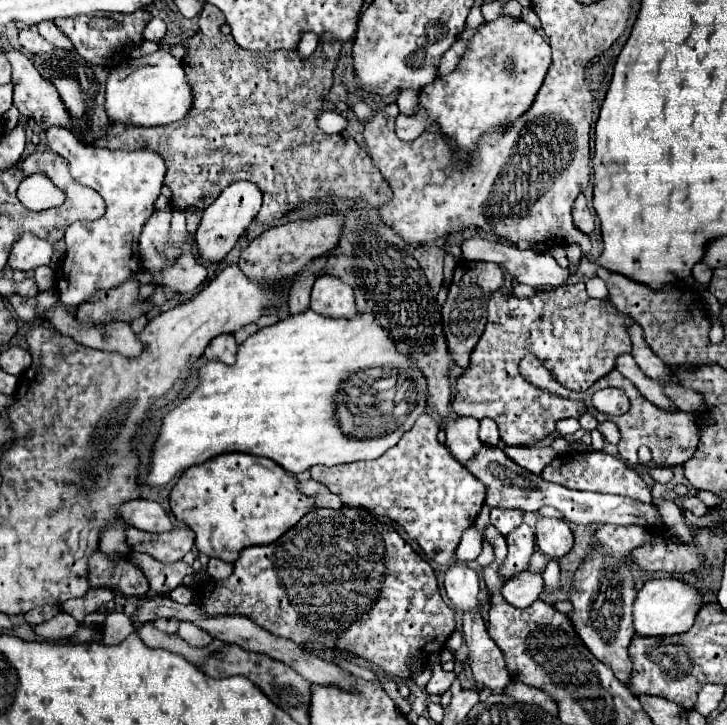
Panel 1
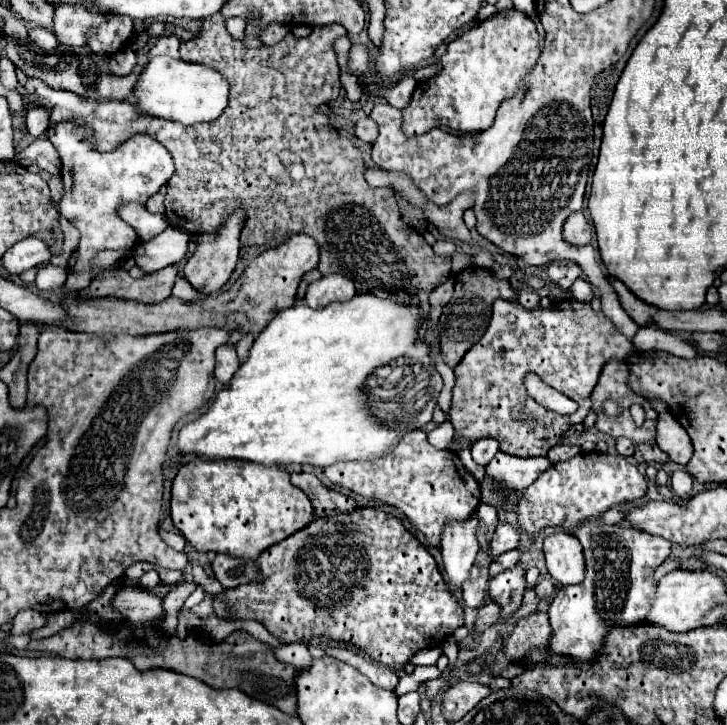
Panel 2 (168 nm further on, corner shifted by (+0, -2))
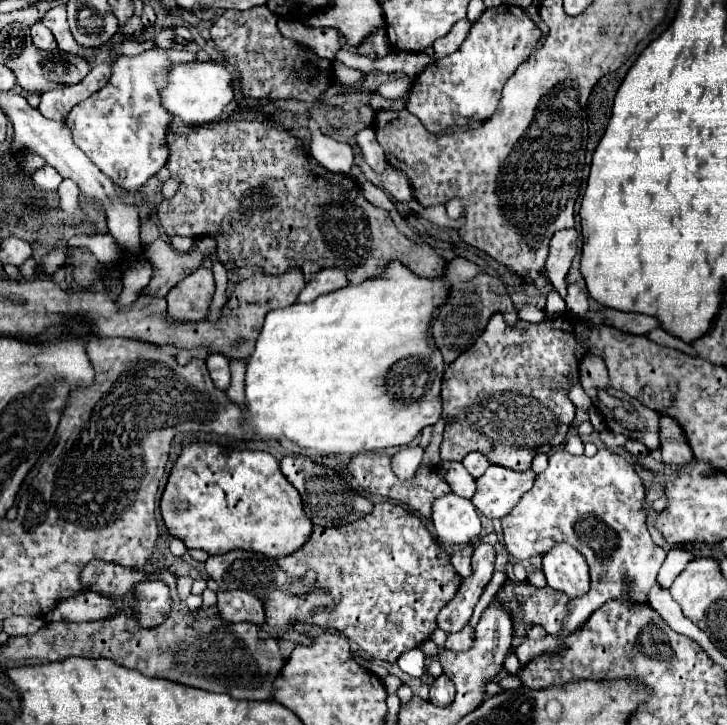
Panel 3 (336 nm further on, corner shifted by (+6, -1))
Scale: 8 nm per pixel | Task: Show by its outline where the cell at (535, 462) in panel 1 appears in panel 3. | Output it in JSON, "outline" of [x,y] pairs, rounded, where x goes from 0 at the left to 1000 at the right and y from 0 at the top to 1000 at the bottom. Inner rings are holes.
{"outline":[[[675,641],[656,661],[656,677],[648,691],[670,716],[689,716],[706,702],[706,697],[711,697],[714,686],[730,674],[733,663],[736,652],[730,647],[708,652],[703,647]]]}

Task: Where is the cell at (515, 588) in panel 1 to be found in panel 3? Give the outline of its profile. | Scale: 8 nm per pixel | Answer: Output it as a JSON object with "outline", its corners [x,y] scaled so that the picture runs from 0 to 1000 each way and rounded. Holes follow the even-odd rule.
{"outline":[[[640,862],[631,873],[620,873],[615,876],[612,892],[620,898],[642,898],[651,890],[651,868],[645,862]]]}

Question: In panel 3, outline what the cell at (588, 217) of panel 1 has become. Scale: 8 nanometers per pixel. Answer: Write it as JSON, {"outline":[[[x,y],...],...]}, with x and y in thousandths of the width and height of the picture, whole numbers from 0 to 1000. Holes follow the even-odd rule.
{"outline":[[[791,316],[766,319],[758,330],[755,354],[752,354],[752,363],[750,363],[750,379],[774,412],[780,407],[777,379],[785,368],[785,360],[791,354],[791,349],[794,349],[794,330],[796,327],[794,327]]]}

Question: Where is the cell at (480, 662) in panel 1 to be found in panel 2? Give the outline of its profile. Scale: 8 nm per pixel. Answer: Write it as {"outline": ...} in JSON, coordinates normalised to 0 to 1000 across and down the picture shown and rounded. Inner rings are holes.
{"outline":[[[651,781],[648,797],[640,803],[640,817],[637,817],[637,828],[645,839],[656,841],[664,833],[670,803],[673,803],[673,783]]]}

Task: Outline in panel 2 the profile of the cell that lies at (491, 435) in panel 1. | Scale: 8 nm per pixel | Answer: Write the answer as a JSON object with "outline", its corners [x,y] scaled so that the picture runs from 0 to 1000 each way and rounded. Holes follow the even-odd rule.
{"outline":[[[664,604],[664,607],[656,607],[651,612],[648,623],[651,623],[651,634],[656,640],[673,640],[673,634],[686,623],[686,615],[684,615],[684,607]]]}

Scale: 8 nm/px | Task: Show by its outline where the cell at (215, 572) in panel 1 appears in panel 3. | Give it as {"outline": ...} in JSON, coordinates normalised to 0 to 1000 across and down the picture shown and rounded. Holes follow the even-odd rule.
{"outline":[[[315,760],[309,766],[287,768],[285,777],[282,777],[282,785],[285,785],[285,793],[293,801],[298,801],[304,812],[331,812],[331,815],[348,818],[354,823],[367,821],[378,812],[400,818],[400,821],[422,821],[425,812],[436,804],[436,790],[431,785],[425,785],[414,799],[403,799],[403,796],[395,796],[395,790],[389,790],[384,785],[381,771],[356,766],[356,763],[348,763],[348,760]]]}

